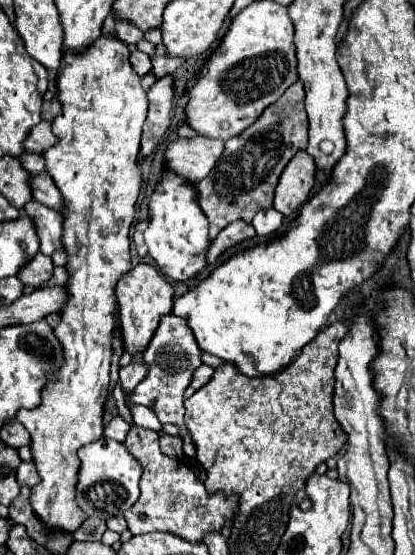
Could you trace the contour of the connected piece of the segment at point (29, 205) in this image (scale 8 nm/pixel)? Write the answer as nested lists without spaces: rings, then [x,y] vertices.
[[[30,200],[24,206],[24,214],[34,216],[34,228],[38,228],[42,254],[50,256],[54,250],[62,250],[62,216],[58,216],[58,212],[50,212],[50,208],[38,204],[38,200]]]

